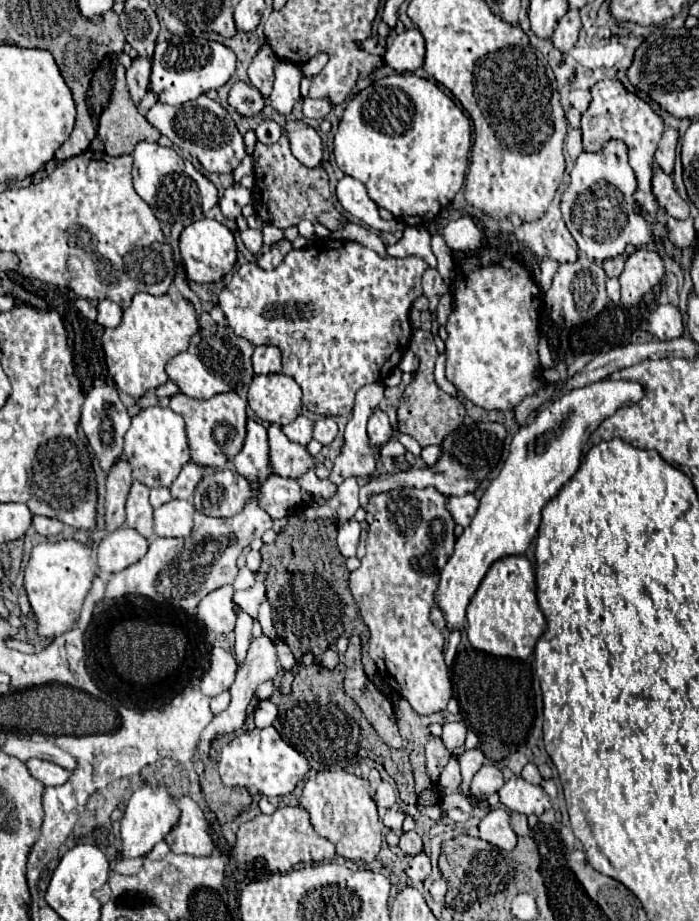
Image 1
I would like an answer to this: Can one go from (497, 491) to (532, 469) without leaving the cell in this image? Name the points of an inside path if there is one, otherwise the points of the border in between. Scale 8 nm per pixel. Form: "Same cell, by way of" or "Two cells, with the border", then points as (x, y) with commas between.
Same cell, by way of (514, 479)

